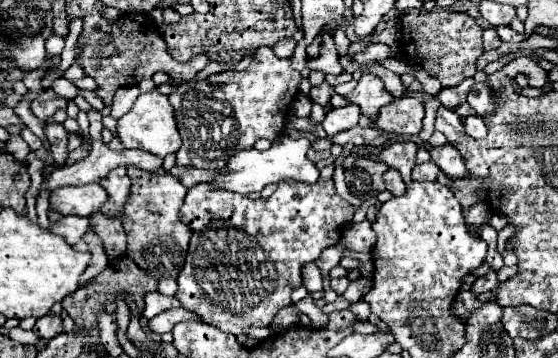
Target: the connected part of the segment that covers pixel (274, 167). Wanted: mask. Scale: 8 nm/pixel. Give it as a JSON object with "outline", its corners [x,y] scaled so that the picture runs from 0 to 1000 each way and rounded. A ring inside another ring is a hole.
{"outline":[[[507,377],[496,394],[489,394],[486,416],[478,416],[478,422],[457,422],[457,416],[428,422],[425,433],[418,433],[410,444],[403,478],[396,478],[396,489],[382,494],[375,511],[389,528],[396,522],[403,534],[418,534],[418,539],[432,539],[432,545],[468,534],[475,517],[496,511],[504,500],[532,500],[532,506],[547,506],[547,511],[565,511],[572,500],[572,472],[565,466],[565,455],[557,455],[550,444],[554,416],[557,411],[547,383],[522,388],[522,383]]]}

